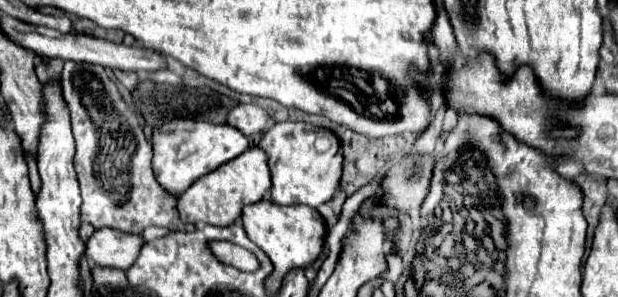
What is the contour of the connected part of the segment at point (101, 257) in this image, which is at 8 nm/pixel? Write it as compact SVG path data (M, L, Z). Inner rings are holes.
M98 229L86 243L86 257L100 267L116 267L126 271L134 265L134 259L138 259L142 243L142 235Z

